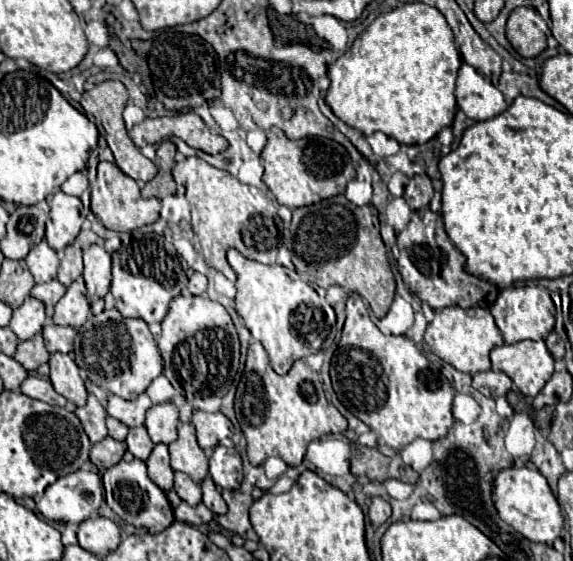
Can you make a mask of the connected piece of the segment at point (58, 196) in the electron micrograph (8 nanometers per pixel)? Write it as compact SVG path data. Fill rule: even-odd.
M62 190L48 196L48 204L50 204L50 214L46 222L45 239L50 248L62 256L64 248L80 232L80 226L86 218L84 206L80 198L64 194Z

